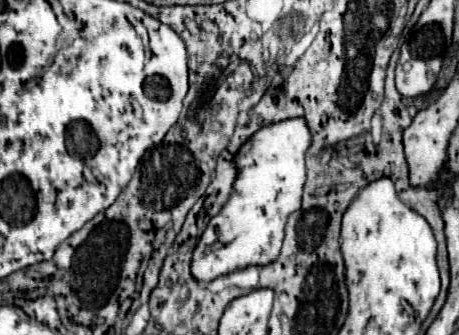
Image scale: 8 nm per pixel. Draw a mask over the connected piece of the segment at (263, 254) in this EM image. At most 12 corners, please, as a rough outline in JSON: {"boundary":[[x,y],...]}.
{"boundary":[[305,118],[237,152],[235,194],[207,224],[191,274],[211,282],[277,260],[301,208]]}

